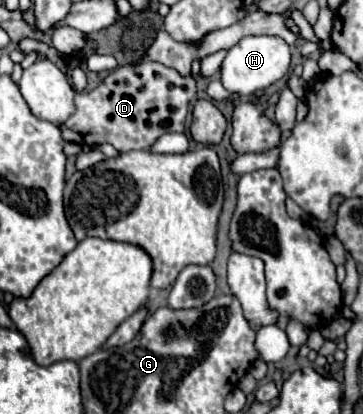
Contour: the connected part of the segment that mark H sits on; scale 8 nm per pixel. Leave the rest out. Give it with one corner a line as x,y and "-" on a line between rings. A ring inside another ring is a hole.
243,37
237,45
227,51
227,57
221,65
221,81
223,87
239,93
239,95
253,95
255,91
263,91
283,79
289,71
291,63
291,49
279,37

